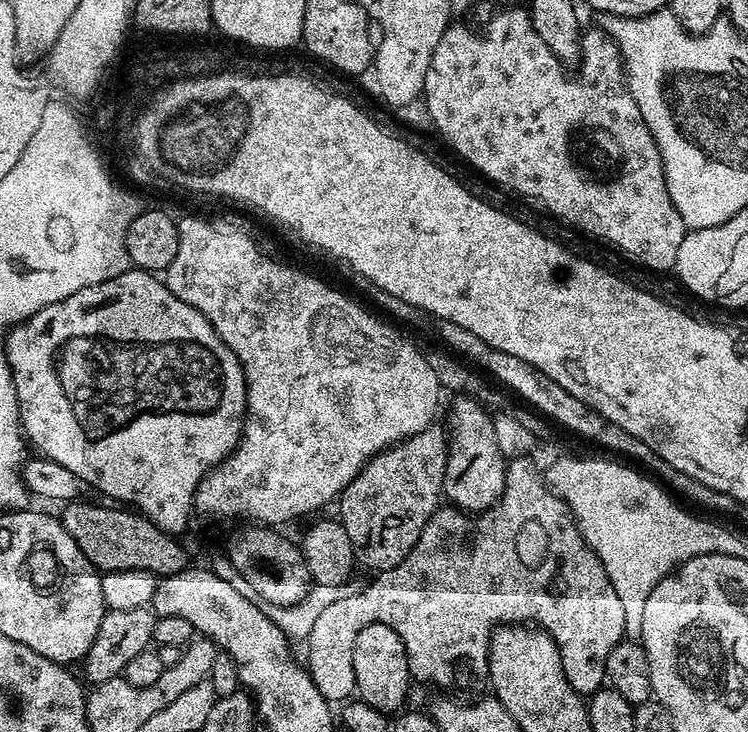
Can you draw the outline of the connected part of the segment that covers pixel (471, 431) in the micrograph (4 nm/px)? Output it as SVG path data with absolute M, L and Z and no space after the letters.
M463 394L457 395L448 412L448 424L446 431L450 437L448 441L448 461L446 462L446 474L444 475L444 496L447 497L455 507L468 514L479 514L487 512L502 498L506 486L506 474L508 466L506 457L499 449L495 438L494 426L489 409L480 401L472 399Z

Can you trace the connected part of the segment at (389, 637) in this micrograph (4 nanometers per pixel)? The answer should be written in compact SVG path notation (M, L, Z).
M370 622L366 630L362 630L358 638L354 638L352 649L356 679L355 695L374 706L374 710L385 714L399 713L405 707L403 704L408 696L408 683L411 685L414 680L412 671L408 669L408 655L402 638L398 638L398 634L389 624Z

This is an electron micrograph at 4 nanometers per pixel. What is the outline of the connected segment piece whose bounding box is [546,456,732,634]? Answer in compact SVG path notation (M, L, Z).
M564 456L549 466L546 483L572 511L580 535L594 549L612 588L618 598L622 598L626 633L636 634L642 626L646 598L650 598L654 586L677 566L696 556L708 556L711 552L728 556L728 540L732 540L732 536L728 536L728 526L723 523L699 520L686 509L679 508L655 479L647 480L643 476L643 471L627 468L619 464L624 463L619 459L608 459L612 460L579 460L576 456Z

